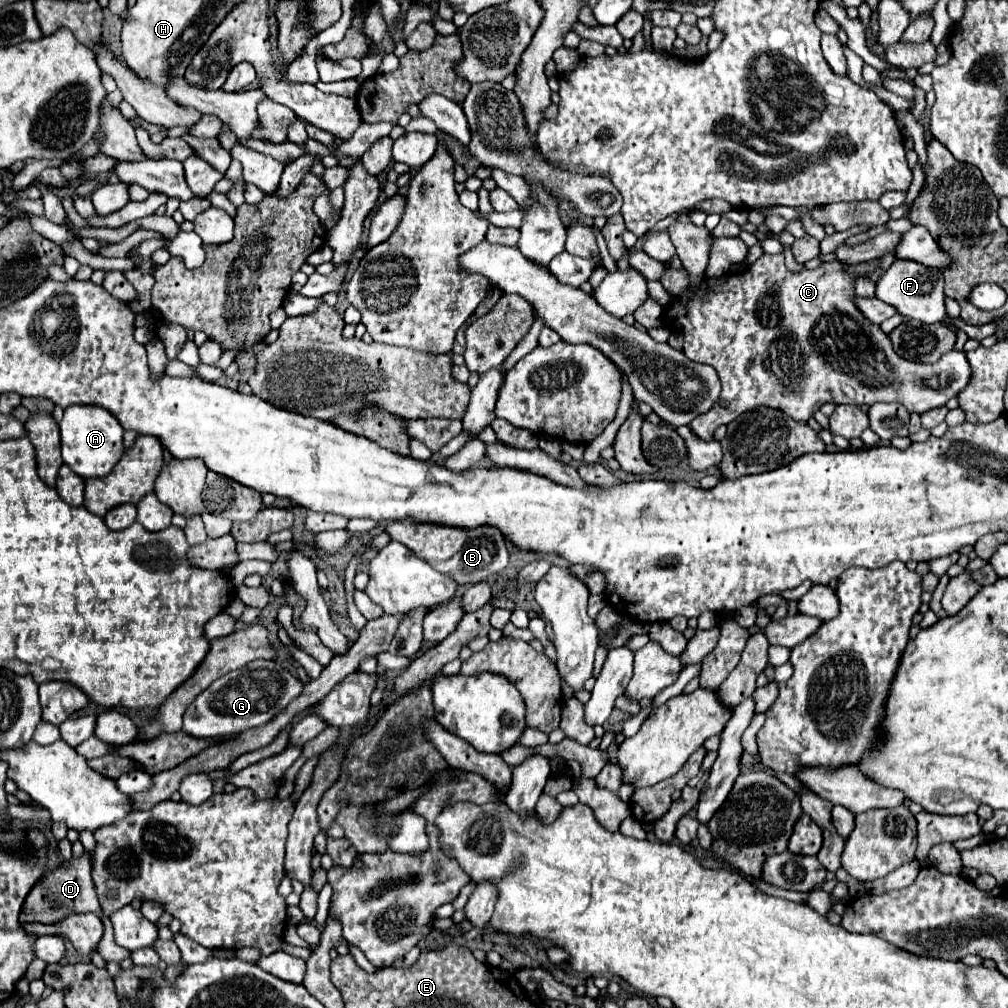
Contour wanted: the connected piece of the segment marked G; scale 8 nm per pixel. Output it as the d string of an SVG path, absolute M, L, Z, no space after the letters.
M255 659L243 669L235 669L211 683L185 711L183 731L191 737L223 737L239 735L247 729L269 723L287 709L287 705L303 693L303 683L285 667L269 659Z

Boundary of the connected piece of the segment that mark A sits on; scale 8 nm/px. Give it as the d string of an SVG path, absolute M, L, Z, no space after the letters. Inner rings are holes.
M73 405L67 407L61 419L61 453L63 461L79 477L103 477L121 459L123 453L123 427L103 407L95 405Z

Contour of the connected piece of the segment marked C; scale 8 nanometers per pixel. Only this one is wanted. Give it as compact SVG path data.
M887 251L877 261L879 267L869 273L851 273L847 271L847 265L839 261L823 263L813 271L803 269L795 273L785 267L783 253L761 255L753 265L749 265L741 273L727 273L715 279L703 279L695 291L695 297L687 305L681 303L681 295L687 289L685 269L673 271L671 267L667 267L667 271L661 277L661 283L673 295L673 299L667 303L667 307L663 307L665 321L679 333L683 333L683 353L691 361L715 367L723 385L719 401L705 415L695 417L691 429L701 439L713 439L713 433L719 425L731 423L741 413L757 405L771 405L785 411L789 417L797 421L807 421L813 415L813 411L817 411L827 401L849 405L899 401L909 409L909 413L925 413L929 409L945 405L951 397L957 397L959 391L963 391L971 381L971 365L967 363L965 351L953 349L933 365L911 363L907 359L901 359L893 351L889 335L883 333L879 325L869 323L869 319L863 319L859 307L855 307L855 281L859 277L877 281L883 275L883 271L895 261L895 253Z

